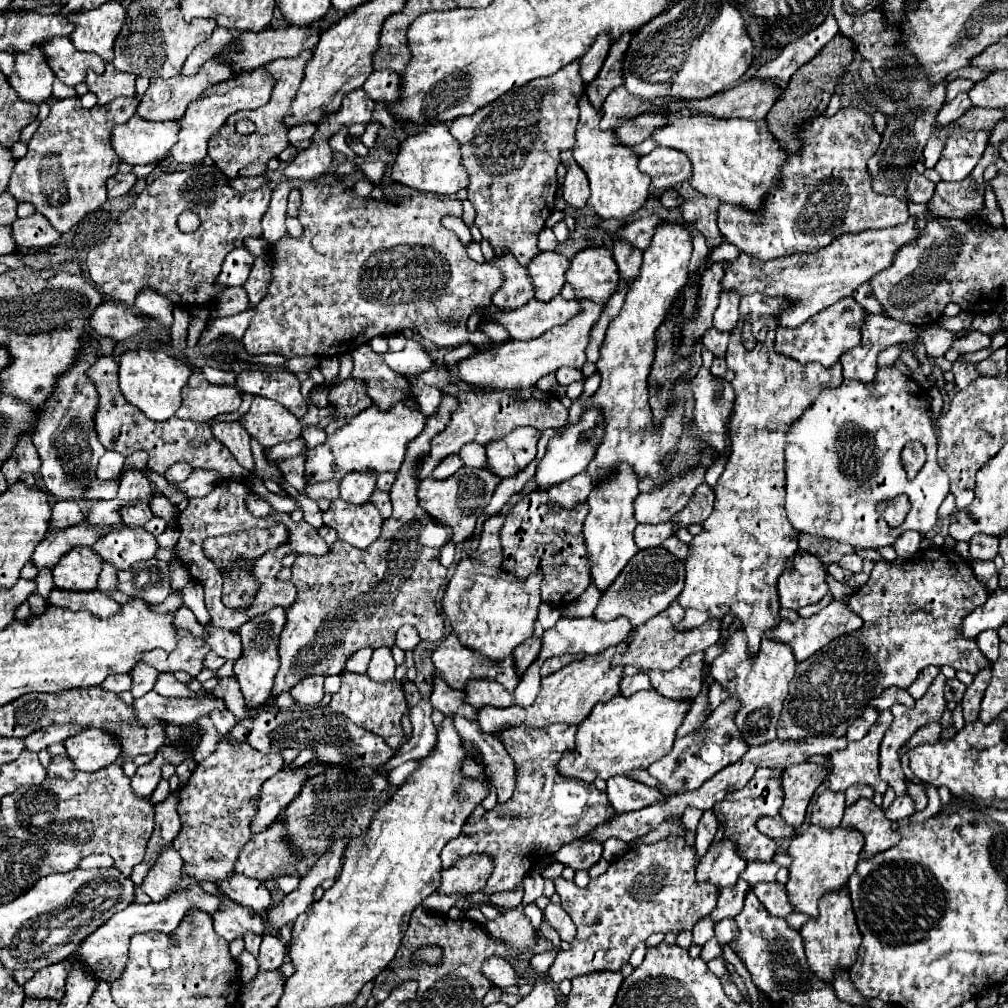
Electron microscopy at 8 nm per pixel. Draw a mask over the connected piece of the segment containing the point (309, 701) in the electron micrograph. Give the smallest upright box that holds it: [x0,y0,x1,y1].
[289,675,323,705]

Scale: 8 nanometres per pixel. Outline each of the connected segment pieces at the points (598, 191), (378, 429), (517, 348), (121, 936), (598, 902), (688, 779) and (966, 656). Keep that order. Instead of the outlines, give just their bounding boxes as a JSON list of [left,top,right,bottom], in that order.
[[573,95,649,221],[305,401,425,483],[457,301,603,389],[67,885,219,983],[547,837,717,983],[647,699,749,795],[777,549,991,739]]

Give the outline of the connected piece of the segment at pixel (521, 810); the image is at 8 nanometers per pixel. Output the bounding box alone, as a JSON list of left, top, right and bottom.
[441,723,615,893]

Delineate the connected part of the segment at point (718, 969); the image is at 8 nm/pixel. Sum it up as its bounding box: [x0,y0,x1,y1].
[707,955,731,979]

